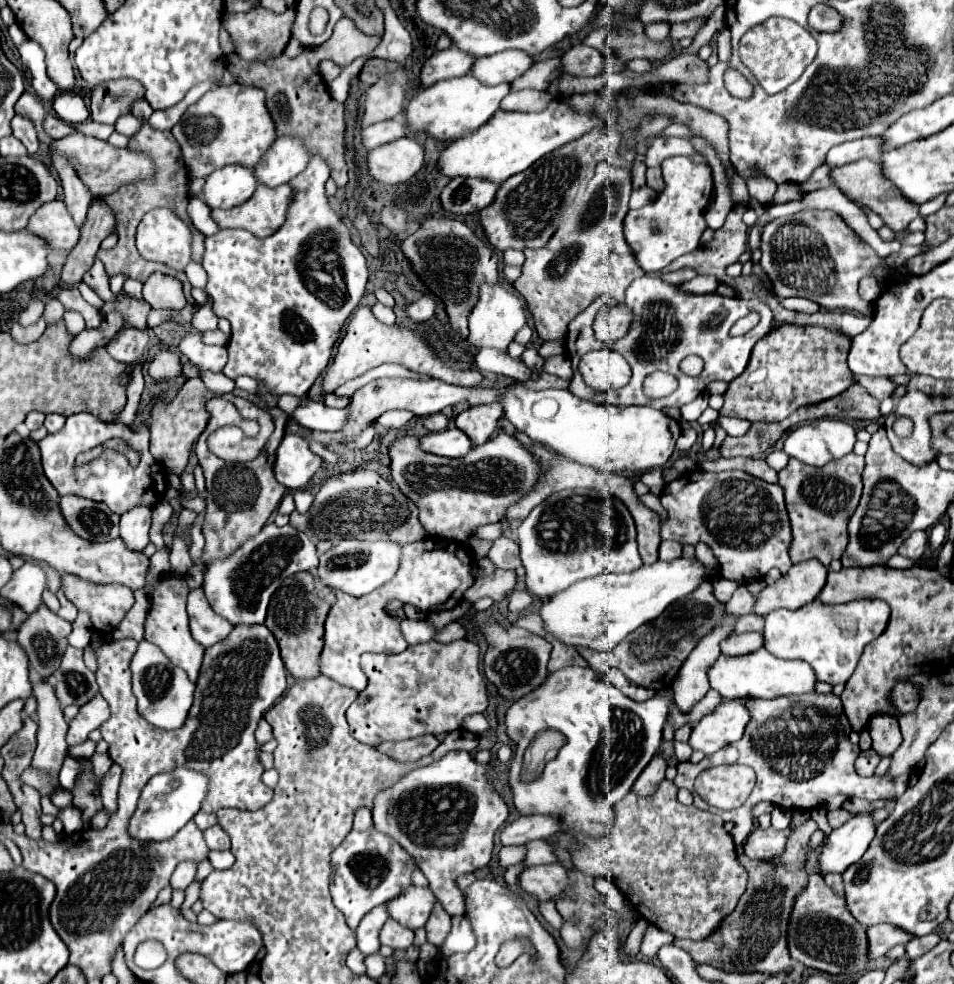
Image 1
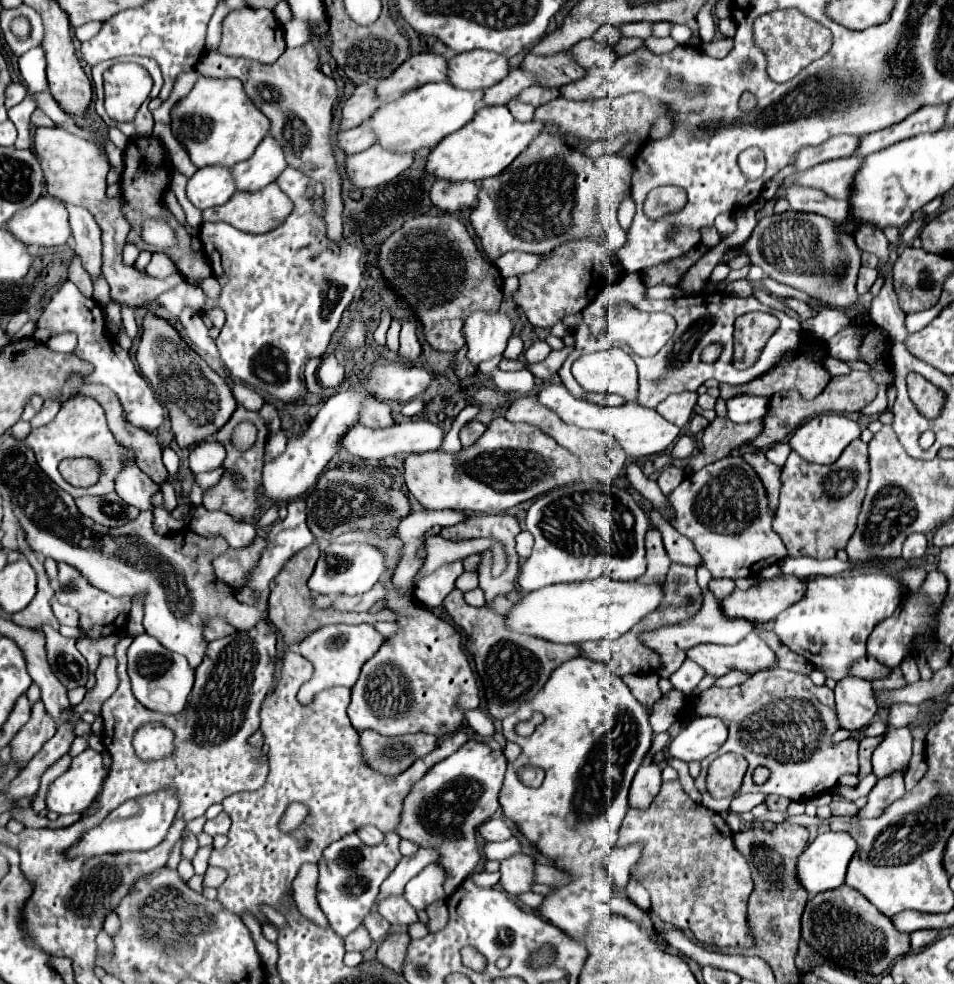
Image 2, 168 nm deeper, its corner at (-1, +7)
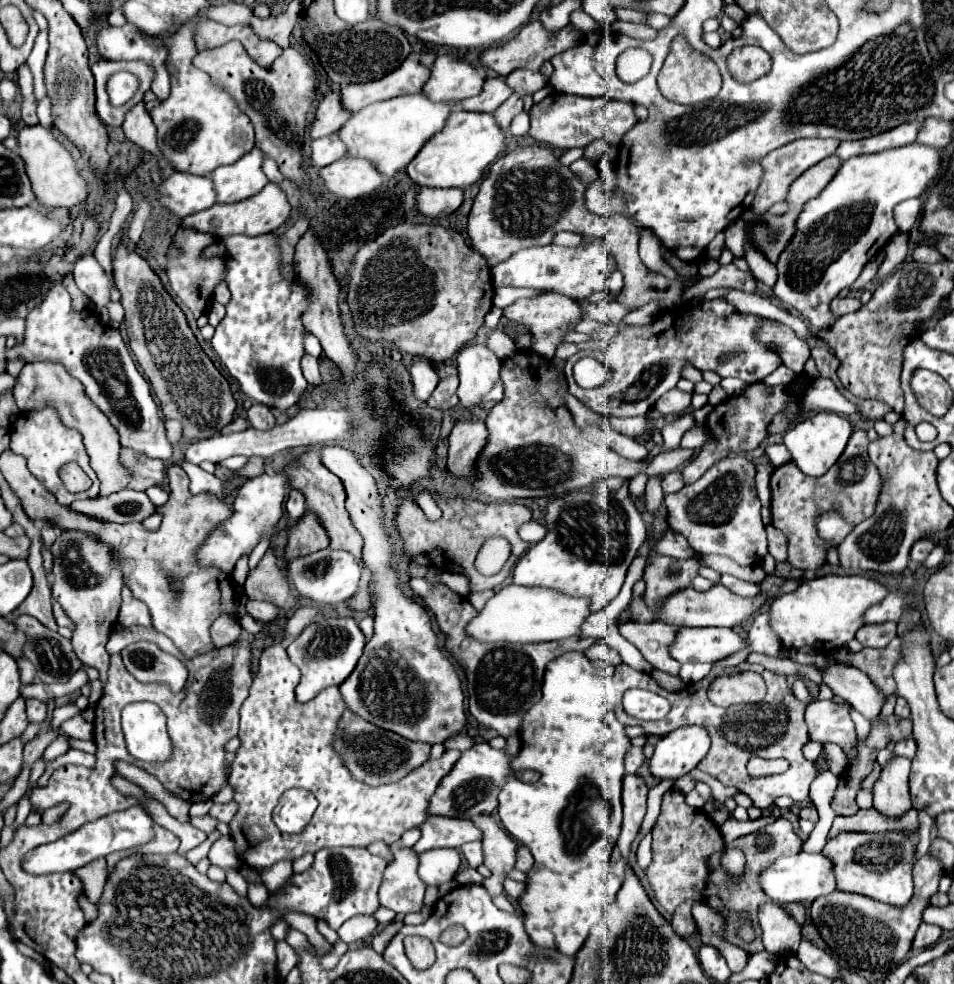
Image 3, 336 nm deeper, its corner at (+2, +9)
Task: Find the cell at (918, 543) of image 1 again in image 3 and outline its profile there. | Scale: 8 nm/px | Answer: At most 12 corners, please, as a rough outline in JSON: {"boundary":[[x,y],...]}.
{"boundary":[[922,538],[912,546],[910,558],[922,564],[936,542]]}

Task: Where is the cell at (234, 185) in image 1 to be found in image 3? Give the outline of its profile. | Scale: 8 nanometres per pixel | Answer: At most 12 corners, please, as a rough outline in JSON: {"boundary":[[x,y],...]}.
{"boundary":[[172,172],[158,202],[178,218],[216,204],[208,176]]}

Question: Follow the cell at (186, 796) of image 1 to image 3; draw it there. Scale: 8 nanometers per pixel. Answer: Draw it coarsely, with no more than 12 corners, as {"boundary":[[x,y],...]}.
{"boundary":[[140,806],[24,856],[28,874],[76,870],[154,836]]}

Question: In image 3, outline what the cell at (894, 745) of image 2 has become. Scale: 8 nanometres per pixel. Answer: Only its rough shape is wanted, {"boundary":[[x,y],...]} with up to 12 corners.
{"boundary":[[894,758],[874,786],[874,808],[902,818],[912,808],[908,758]]}

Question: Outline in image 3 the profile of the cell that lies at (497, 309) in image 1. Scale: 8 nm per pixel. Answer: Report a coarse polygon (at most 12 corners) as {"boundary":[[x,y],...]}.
{"boundary":[[486,344],[458,356],[458,398],[474,410],[500,378]]}

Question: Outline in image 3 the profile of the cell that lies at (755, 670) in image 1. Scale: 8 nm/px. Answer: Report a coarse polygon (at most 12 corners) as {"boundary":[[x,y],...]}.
{"boundary":[[680,628],[680,664],[718,662],[744,646],[732,628]]}

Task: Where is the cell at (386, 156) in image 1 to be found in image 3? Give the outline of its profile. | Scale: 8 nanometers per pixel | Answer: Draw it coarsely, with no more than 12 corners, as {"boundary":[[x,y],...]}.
{"boundary":[[340,158],[318,170],[338,198],[382,184],[368,160]]}

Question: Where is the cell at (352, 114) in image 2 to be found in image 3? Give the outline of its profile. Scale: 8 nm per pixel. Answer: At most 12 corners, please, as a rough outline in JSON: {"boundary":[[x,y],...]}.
{"boundary":[[340,94],[320,98],[310,136],[334,134],[350,118]]}

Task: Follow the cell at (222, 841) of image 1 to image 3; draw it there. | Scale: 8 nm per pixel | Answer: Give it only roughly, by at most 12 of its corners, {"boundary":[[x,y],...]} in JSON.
{"boundary":[[236,802],[214,804],[210,814],[220,822],[230,822],[236,814]]}

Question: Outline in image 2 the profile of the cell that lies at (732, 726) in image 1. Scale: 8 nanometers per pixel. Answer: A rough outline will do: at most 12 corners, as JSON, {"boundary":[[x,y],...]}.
{"boundary":[[717,716],[691,720],[671,740],[669,754],[683,762],[703,760],[727,740]]}

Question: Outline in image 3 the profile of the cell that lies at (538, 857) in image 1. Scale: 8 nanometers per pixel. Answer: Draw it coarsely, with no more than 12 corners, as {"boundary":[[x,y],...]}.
{"boundary":[[464,844],[460,850],[472,868],[482,864],[482,844]]}

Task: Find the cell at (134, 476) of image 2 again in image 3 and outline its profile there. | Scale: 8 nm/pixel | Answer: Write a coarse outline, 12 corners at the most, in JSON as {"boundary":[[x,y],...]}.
{"boundary":[[58,362],[24,364],[22,412],[50,406],[82,434],[102,482],[126,488],[114,426]]}

